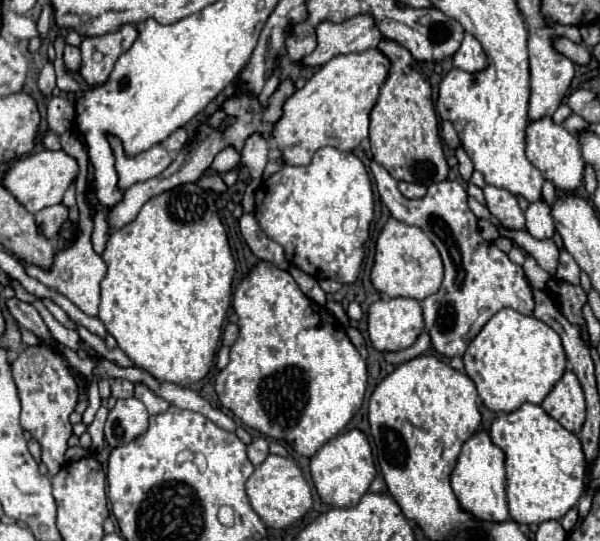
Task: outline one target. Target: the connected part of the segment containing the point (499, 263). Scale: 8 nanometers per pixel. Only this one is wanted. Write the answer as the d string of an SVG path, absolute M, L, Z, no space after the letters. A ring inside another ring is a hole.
M370 159L370 171L376 179L380 199L386 203L390 213L402 223L420 227L440 249L440 257L444 261L444 283L438 293L422 301L426 331L430 333L432 345L438 353L462 357L470 339L474 339L486 321L504 307L512 307L522 315L532 315L534 299L522 267L512 263L495 244L482 239L478 219L468 207L468 193L458 181L434 183L422 199L412 201L398 191L398 181L374 159Z

